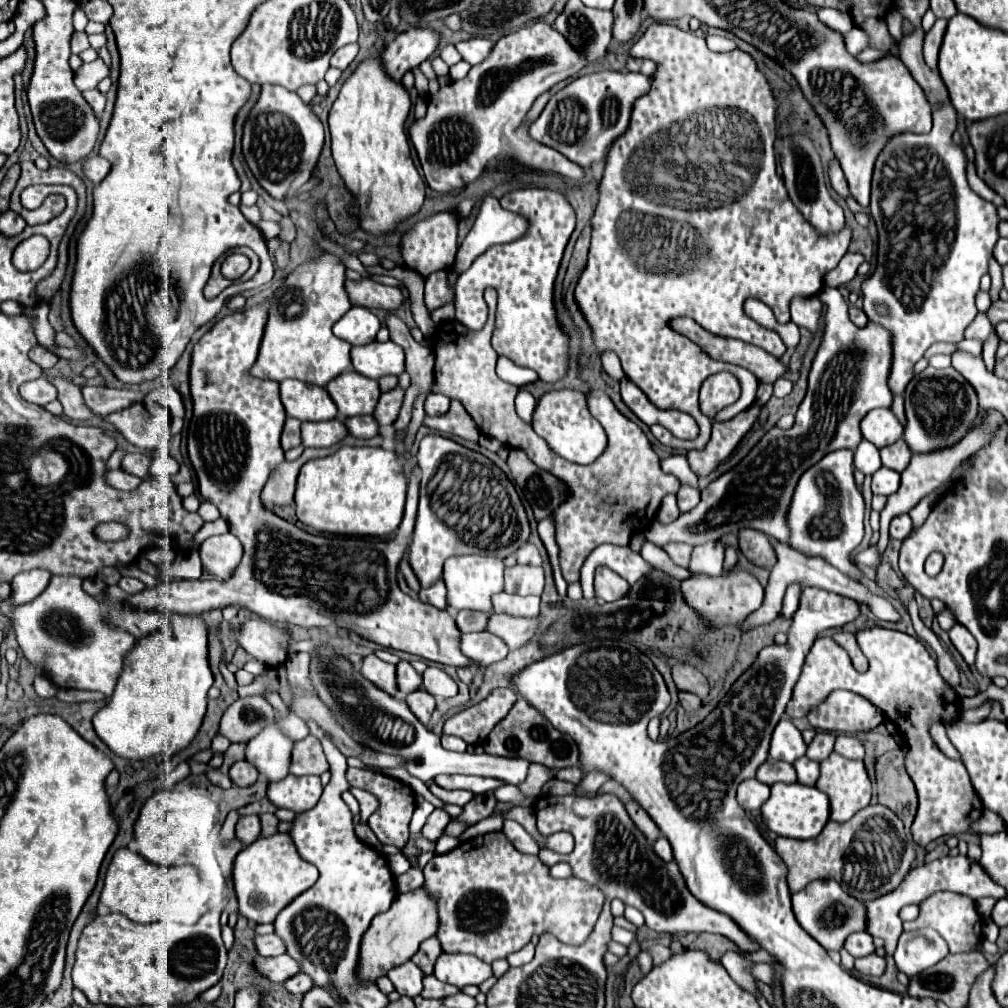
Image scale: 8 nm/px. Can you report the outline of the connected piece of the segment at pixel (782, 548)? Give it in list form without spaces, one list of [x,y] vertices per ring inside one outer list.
[[[771,540],[771,542],[773,542],[773,548],[775,548],[775,552],[777,552],[777,564],[771,568],[771,576],[769,576],[769,582],[767,582],[767,586],[765,586],[765,600],[763,600],[761,608],[755,610],[755,612],[751,612],[751,614],[743,620],[741,632],[747,632],[747,630],[751,630],[751,628],[755,628],[755,626],[769,624],[771,620],[775,620],[775,618],[781,614],[783,594],[785,594],[785,590],[787,590],[787,586],[789,586],[791,582],[801,582],[803,586],[823,588],[823,590],[827,590],[827,592],[835,592],[835,594],[845,596],[845,598],[851,598],[851,600],[855,600],[855,602],[865,602],[865,604],[871,606],[871,612],[873,612],[879,620],[885,620],[885,622],[899,622],[897,610],[895,610],[885,598],[873,596],[863,584],[859,584],[859,582],[851,580],[849,576],[841,574],[839,570],[835,570],[835,566],[831,566],[831,564],[825,562],[823,558],[809,558],[809,556],[805,556],[805,554],[801,554],[801,552],[797,552],[797,550],[789,548],[789,546],[785,546],[785,544],[779,544],[777,540]]]

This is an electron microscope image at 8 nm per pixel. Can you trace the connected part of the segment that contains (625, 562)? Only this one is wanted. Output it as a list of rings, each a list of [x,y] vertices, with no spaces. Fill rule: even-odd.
[[[603,544],[589,554],[589,558],[585,560],[580,570],[580,584],[586,599],[595,597],[594,574],[595,568],[599,566],[607,566],[609,570],[623,576],[629,584],[635,584],[637,580],[645,578],[653,570],[653,566],[647,564],[641,558],[641,554],[635,554],[629,546]]]

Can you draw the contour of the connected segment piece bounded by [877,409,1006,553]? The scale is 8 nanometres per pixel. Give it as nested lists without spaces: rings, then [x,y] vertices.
[[[993,409],[985,410],[981,417],[981,424],[977,426],[971,434],[967,434],[967,438],[959,440],[959,446],[953,444],[953,446],[949,446],[949,448],[941,448],[941,450],[935,450],[935,452],[913,454],[909,466],[901,472],[901,486],[899,486],[899,490],[887,498],[887,506],[885,506],[885,510],[880,513],[880,538],[877,546],[882,553],[889,543],[889,522],[891,522],[891,518],[909,512],[913,506],[919,504],[921,498],[925,498],[925,496],[929,496],[933,490],[941,488],[941,486],[951,478],[951,474],[955,472],[955,468],[957,468],[963,460],[967,460],[967,456],[971,456],[975,450],[983,448],[983,446],[989,442],[991,432],[1004,422],[1006,422],[1006,420],[1000,412]]]

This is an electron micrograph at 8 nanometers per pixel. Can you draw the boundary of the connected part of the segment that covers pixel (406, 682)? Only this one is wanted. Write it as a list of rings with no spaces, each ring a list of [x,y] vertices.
[[[399,662],[397,664],[397,690],[407,696],[411,692],[415,692],[421,686],[421,676],[413,670],[413,666],[409,662]]]

